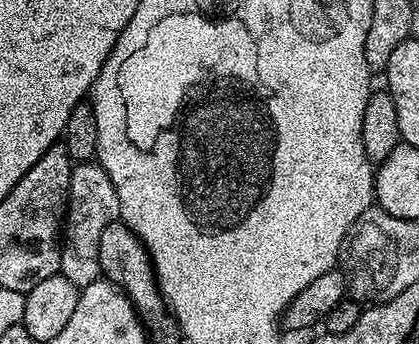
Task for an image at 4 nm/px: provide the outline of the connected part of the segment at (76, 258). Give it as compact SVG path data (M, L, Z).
M77 162L71 167L69 183L69 203L63 221L63 243L61 245L60 275L67 282L75 282L80 290L91 286L91 282L102 279L99 266L99 238L103 230L118 219L117 211L122 211L122 204L115 194L115 186L99 162Z

